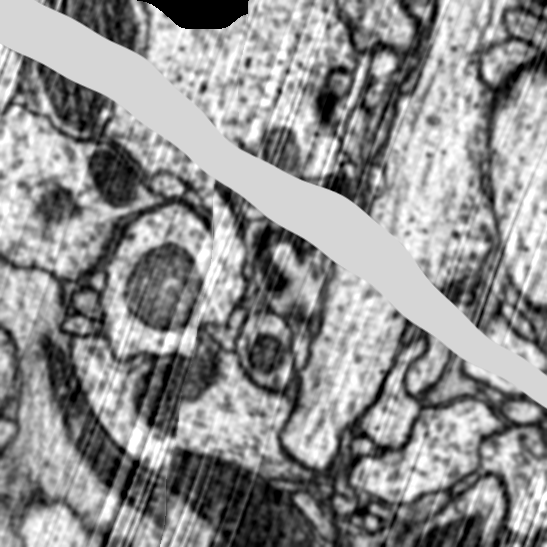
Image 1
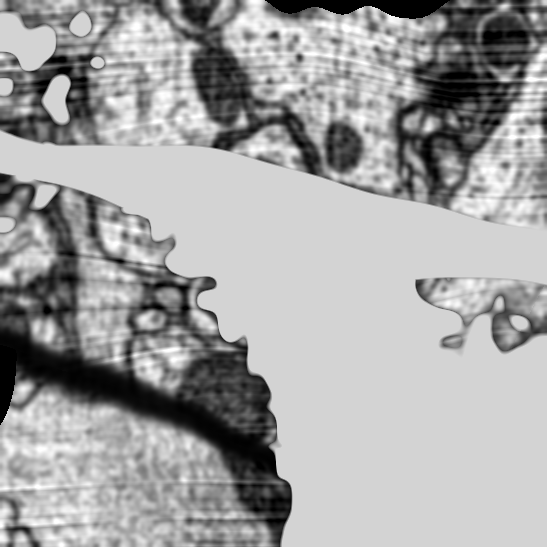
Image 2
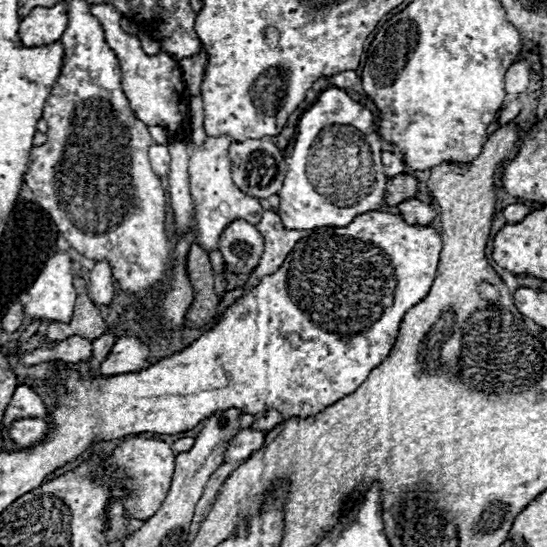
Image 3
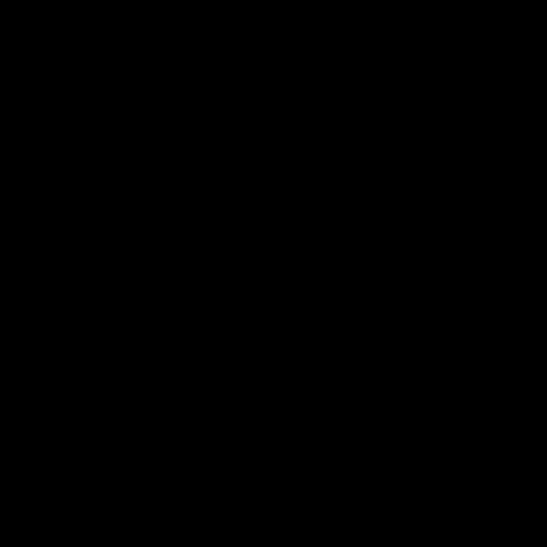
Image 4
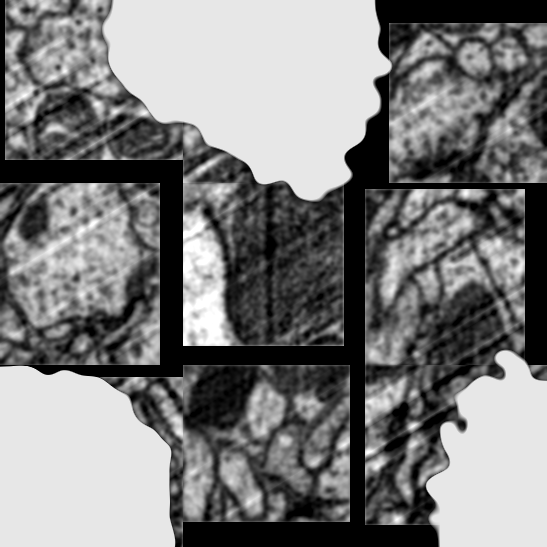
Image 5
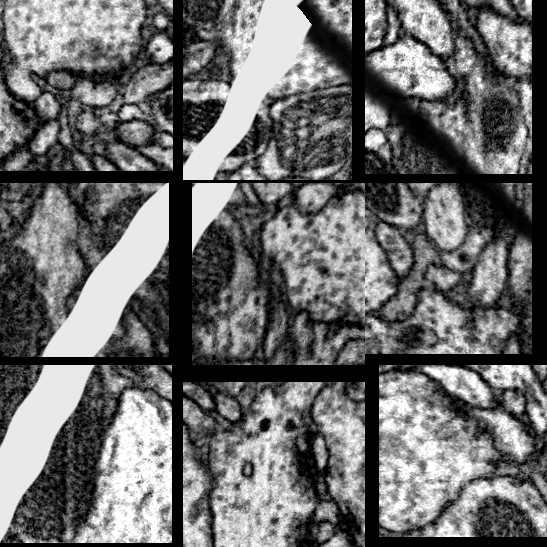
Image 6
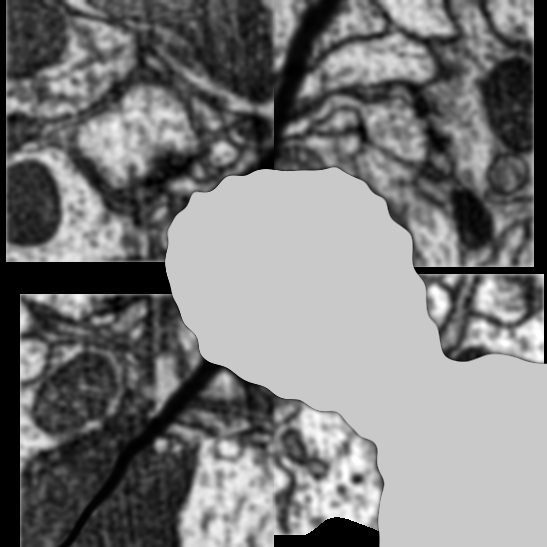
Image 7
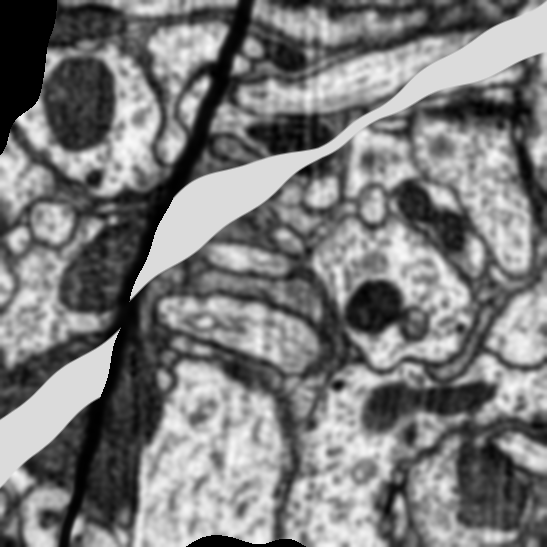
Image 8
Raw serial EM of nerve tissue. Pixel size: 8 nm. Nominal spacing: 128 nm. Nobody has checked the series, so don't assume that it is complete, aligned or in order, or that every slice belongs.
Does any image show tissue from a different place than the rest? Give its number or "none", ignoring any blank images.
none

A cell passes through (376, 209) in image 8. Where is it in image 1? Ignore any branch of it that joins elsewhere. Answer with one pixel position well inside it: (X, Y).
(268, 337)

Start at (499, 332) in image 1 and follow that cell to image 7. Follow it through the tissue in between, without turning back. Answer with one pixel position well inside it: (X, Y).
(435, 235)

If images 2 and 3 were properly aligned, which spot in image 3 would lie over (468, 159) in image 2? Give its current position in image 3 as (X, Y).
(135, 82)

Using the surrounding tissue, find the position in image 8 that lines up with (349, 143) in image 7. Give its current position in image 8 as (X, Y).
(446, 135)

